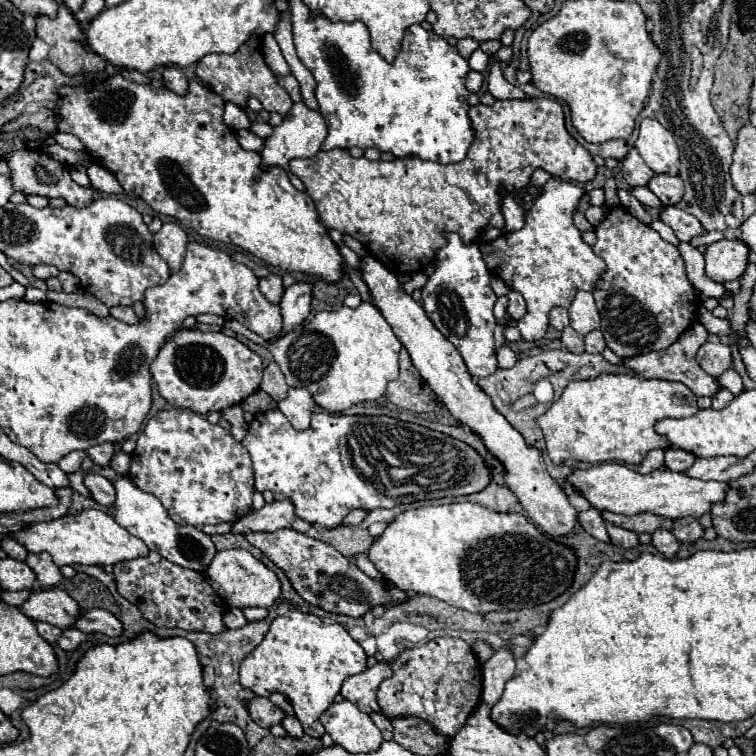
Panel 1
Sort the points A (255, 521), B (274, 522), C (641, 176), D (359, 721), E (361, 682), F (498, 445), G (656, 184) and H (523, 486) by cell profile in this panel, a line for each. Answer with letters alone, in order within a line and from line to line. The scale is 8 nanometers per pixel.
A B
C
D
E
F H
G

